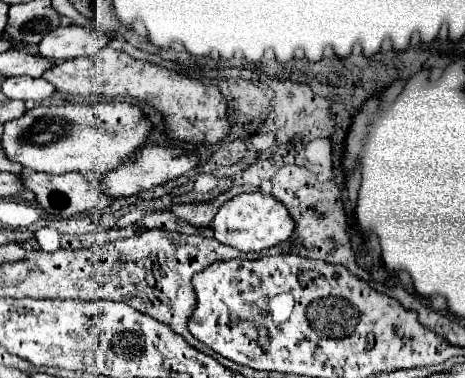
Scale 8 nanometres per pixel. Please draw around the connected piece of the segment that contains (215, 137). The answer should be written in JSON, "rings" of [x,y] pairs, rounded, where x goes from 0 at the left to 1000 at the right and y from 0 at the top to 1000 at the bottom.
{"rings":[[[241,124],[219,130],[202,151],[168,151],[168,156],[129,161],[112,183],[103,183],[90,204],[108,214],[133,246],[224,251],[224,257],[284,251],[297,267],[318,267],[331,288],[353,299],[357,331],[361,331],[361,362],[387,368],[413,384],[426,384],[426,378],[460,384],[477,373],[495,347],[490,272],[465,225],[443,225],[391,193],[361,188],[344,172],[288,156],[275,140],[249,135]]]}

